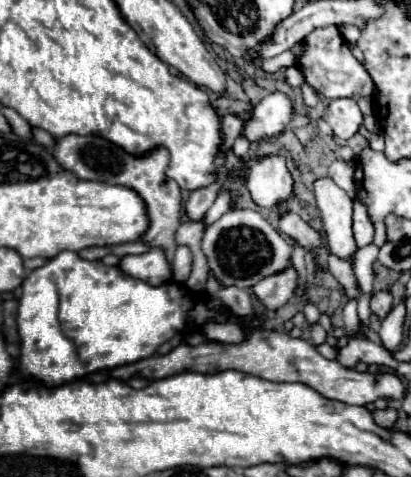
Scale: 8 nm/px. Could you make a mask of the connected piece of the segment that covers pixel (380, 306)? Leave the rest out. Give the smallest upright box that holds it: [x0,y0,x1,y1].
[371,291,393,319]

